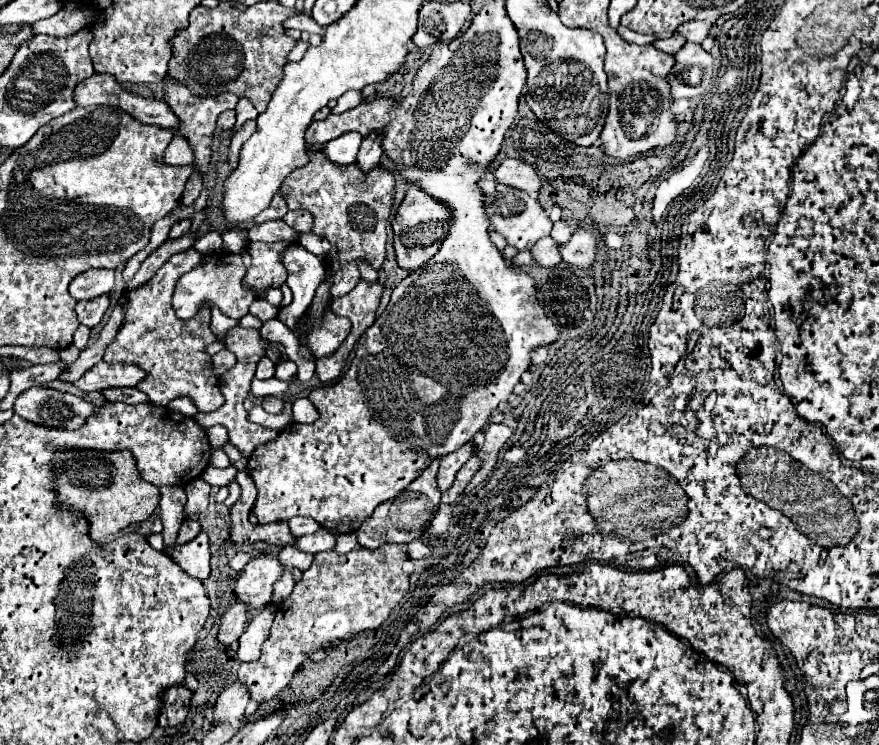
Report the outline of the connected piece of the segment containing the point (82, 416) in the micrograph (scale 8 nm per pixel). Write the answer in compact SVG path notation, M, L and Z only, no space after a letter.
M34 386L20 394L14 402L14 414L40 426L78 430L86 418L96 412L96 406L74 396L46 386Z

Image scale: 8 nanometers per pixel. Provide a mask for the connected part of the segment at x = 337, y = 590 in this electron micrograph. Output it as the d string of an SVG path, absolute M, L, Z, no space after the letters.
M382 544L376 550L356 548L344 556L318 552L292 594L278 606L272 632L262 644L260 660L240 664L238 668L238 678L250 688L252 700L260 704L274 698L313 652L324 650L338 640L348 640L358 632L376 630L410 588L408 576L402 570L406 560L408 548L400 544Z

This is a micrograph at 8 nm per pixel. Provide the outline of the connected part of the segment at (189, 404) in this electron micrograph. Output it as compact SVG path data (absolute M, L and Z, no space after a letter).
M178 398L178 400L172 400L172 402L168 404L168 408L172 408L174 412L184 414L184 416L188 416L188 418L194 418L194 414L198 412L196 404L194 404L192 400L188 400L188 398Z

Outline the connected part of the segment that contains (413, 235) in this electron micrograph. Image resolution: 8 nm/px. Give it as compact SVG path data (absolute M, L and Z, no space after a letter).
M410 186L398 208L398 218L392 220L394 250L400 268L416 270L422 264L426 264L440 250L440 244L448 234L448 226L450 226L450 212L446 210L446 206L442 206L438 200L434 200L420 188Z

